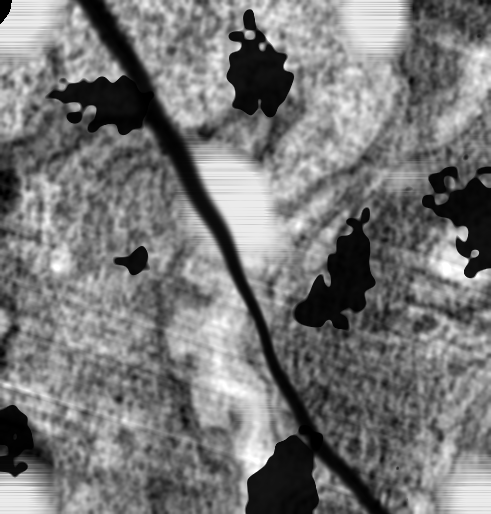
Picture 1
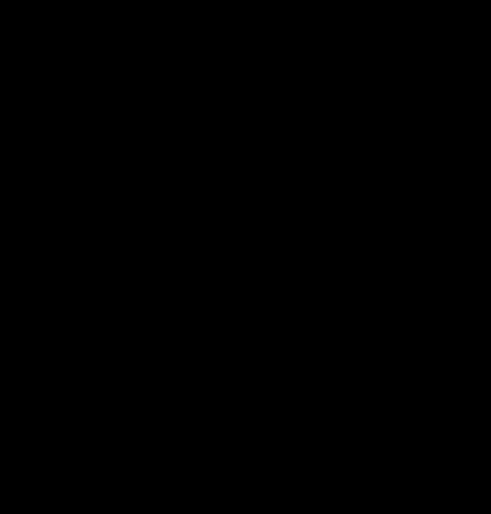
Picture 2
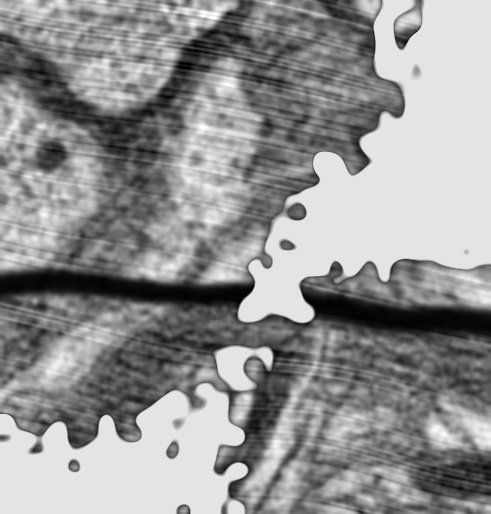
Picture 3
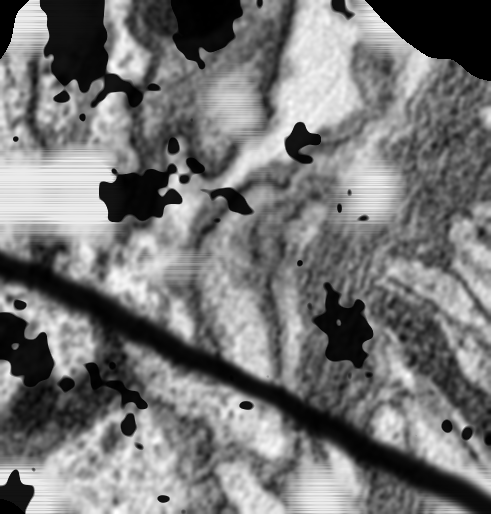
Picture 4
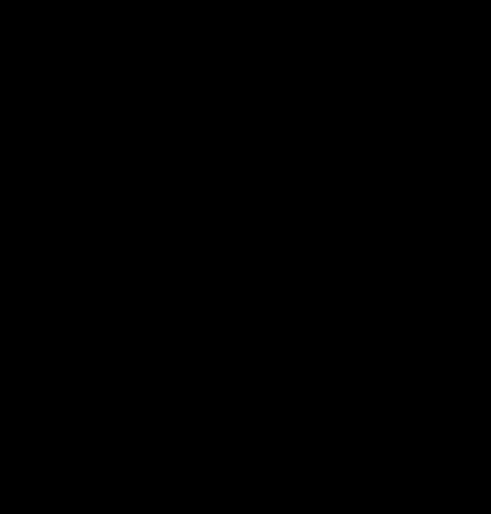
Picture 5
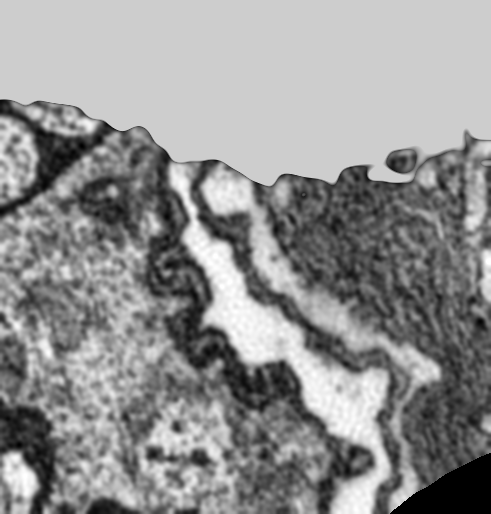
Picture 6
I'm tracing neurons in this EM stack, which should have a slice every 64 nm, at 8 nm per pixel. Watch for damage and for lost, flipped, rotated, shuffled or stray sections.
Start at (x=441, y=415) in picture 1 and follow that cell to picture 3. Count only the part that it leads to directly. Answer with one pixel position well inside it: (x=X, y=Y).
(x=348, y=423)

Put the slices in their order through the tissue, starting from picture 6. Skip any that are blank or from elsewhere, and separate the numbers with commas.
6, 1, 3, 4

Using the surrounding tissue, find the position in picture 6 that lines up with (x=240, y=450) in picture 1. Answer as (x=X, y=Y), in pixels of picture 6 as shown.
(x=301, y=406)

